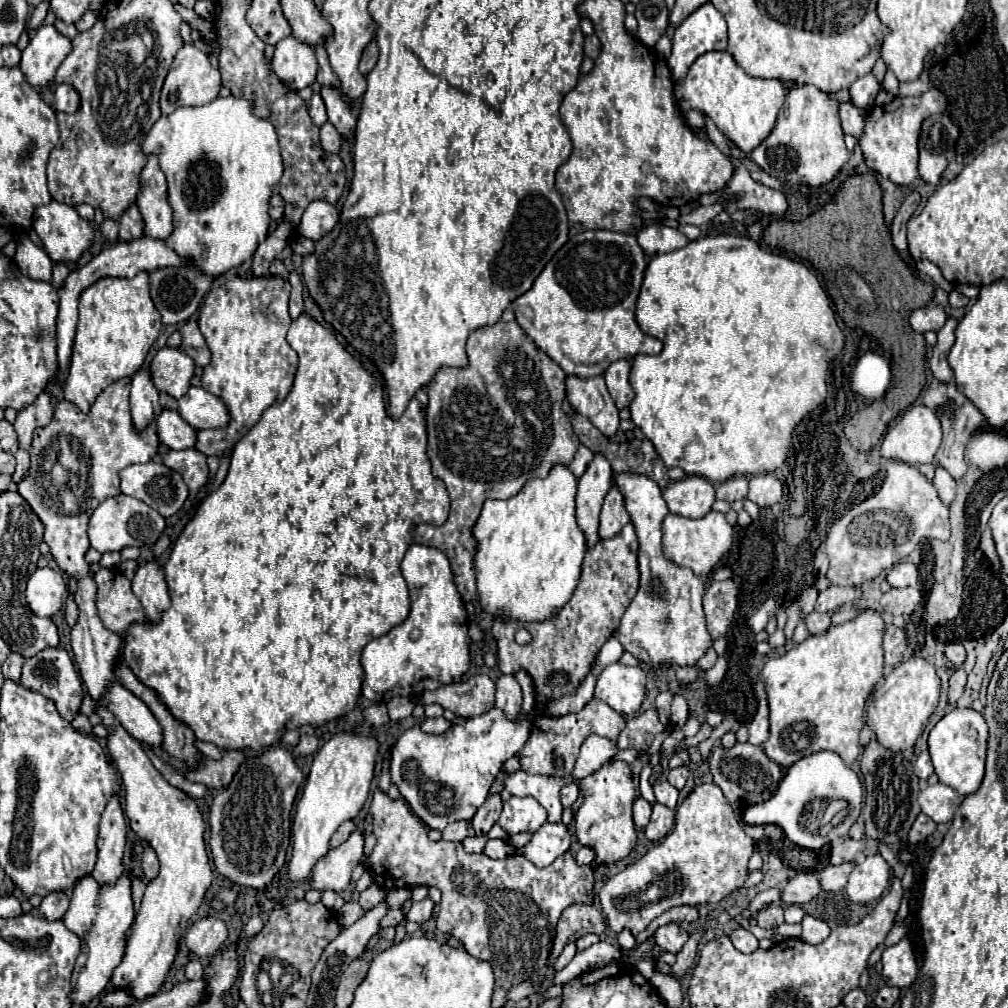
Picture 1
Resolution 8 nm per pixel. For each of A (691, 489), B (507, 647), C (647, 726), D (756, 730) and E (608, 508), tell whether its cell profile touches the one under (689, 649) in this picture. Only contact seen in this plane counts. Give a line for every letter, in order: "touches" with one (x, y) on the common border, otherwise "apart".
A: touches (665, 502)
B: touches (639, 576)
C: apart
D: apart
E: touches (623, 501)

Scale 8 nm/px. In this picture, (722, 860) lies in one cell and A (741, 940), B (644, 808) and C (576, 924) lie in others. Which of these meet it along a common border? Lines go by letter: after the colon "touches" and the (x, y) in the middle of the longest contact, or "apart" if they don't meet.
A: apart
B: apart
C: touches (603, 913)

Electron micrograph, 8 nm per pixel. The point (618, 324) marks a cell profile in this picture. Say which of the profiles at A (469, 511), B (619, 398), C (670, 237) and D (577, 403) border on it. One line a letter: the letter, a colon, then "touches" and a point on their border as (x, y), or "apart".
A: touches (540, 350)
B: touches (616, 361)
C: touches (639, 246)
D: touches (585, 378)

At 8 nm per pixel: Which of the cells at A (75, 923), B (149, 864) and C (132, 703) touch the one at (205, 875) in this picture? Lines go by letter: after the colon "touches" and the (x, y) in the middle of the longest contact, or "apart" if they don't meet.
A: touches (124, 951)
B: touches (157, 859)
C: touches (122, 725)

